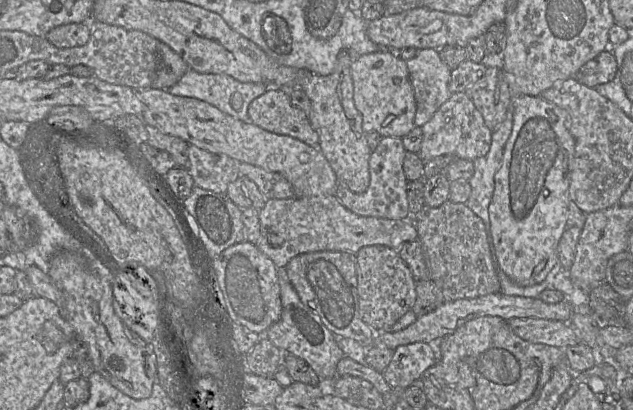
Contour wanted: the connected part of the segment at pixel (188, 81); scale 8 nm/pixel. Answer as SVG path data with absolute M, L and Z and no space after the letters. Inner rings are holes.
M189 67L178 83L164 90L175 96L202 100L233 118L248 122L250 103L269 88L272 87L263 83L241 82L224 73L198 73ZM235 92L239 92L243 98L239 110L230 104L230 98Z

